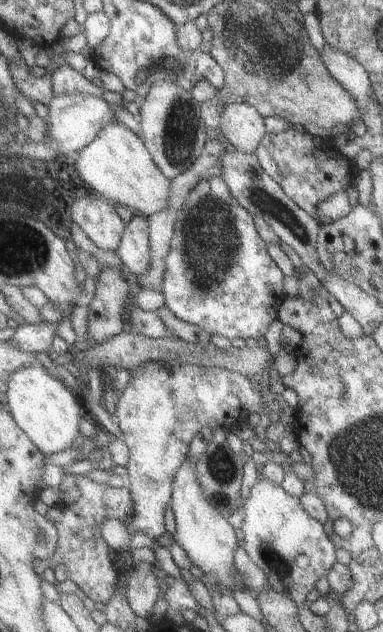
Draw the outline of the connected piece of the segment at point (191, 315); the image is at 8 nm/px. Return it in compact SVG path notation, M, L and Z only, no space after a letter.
M222 176L209 177L195 185L192 192L189 193L184 207L178 212L178 221L175 225L174 233L172 249L166 258L165 280L161 292L165 298L167 308L179 320L197 325L209 335L217 334L225 336L229 340L233 340L233 338L242 338L243 340L247 340L247 338L257 339L259 336L263 336L267 328L269 328L269 324L278 316L278 308L281 306L282 300L287 297L282 291L282 280L285 274L266 251L266 242L258 235L253 217L230 195L230 190L227 188Z

